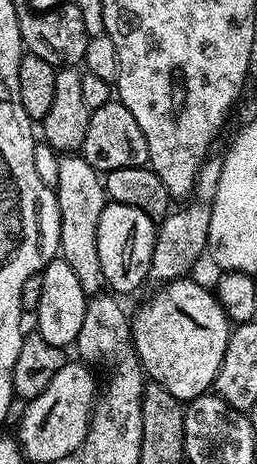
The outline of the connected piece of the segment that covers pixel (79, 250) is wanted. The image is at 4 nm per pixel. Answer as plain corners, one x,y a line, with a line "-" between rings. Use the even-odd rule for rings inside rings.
78,153
64,154
57,168
57,184
53,187
61,208
61,240
58,257
73,268
81,283
81,292
94,296
104,289
101,256
97,252
97,223
108,204
107,191
100,171
93,169

